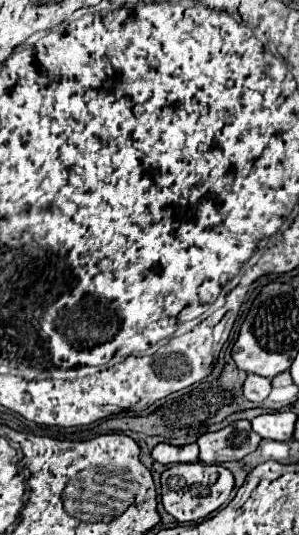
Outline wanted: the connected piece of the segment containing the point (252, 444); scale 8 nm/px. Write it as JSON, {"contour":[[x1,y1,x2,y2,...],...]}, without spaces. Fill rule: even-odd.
{"contour":[[238,420,218,432,208,432,198,438,200,460,204,464,220,464,242,460,260,446,260,436,252,430,248,420]]}

